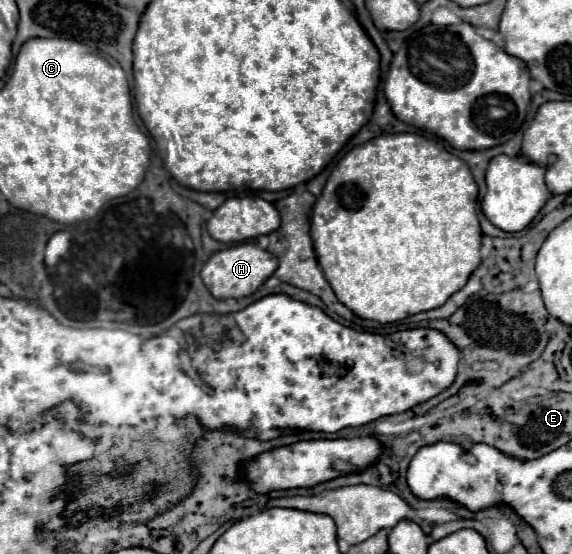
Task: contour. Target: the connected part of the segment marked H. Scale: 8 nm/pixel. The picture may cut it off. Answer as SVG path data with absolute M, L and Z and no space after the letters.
M240 243L230 249L214 253L206 261L200 275L202 275L204 285L216 299L240 299L240 297L252 295L276 271L276 265L278 265L276 257L260 249L256 243Z

